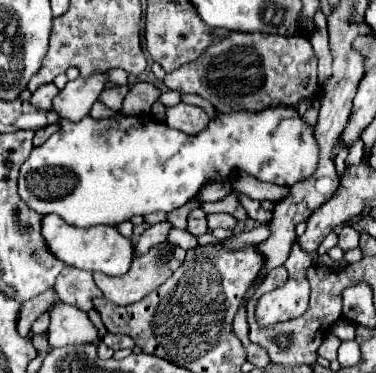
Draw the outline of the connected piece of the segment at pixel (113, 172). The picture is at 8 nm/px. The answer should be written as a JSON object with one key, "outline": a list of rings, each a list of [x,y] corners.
{"outline":[[[269,106],[269,108],[263,108],[259,112],[245,112],[245,110],[237,110],[237,112],[229,112],[229,114],[221,114],[217,112],[217,116],[209,122],[209,126],[205,130],[201,130],[199,134],[195,136],[189,136],[185,132],[179,132],[179,130],[173,130],[169,128],[165,122],[157,122],[155,118],[151,116],[127,116],[127,114],[121,114],[117,112],[115,116],[111,118],[105,118],[105,120],[95,120],[91,116],[85,116],[83,120],[79,122],[69,122],[69,120],[63,120],[61,122],[61,128],[51,136],[47,138],[47,142],[43,142],[39,148],[33,148],[31,156],[25,160],[25,164],[21,166],[21,176],[19,176],[19,196],[29,204],[29,208],[33,208],[35,212],[39,212],[41,216],[47,216],[47,214],[59,214],[63,220],[67,220],[69,224],[75,224],[75,226],[83,226],[83,228],[89,228],[89,226],[97,226],[97,224],[109,224],[109,226],[117,226],[125,220],[131,220],[133,216],[141,214],[141,216],[147,216],[151,212],[171,212],[179,206],[183,206],[185,202],[197,198],[199,190],[203,186],[207,186],[209,182],[215,182],[215,180],[229,180],[233,178],[233,174],[237,172],[245,172],[261,182],[271,182],[271,184],[277,184],[277,186],[293,186],[297,182],[303,182],[307,178],[311,178],[317,170],[317,164],[319,164],[319,144],[315,142],[315,126],[311,126],[309,122],[305,122],[297,108],[293,106]]]}

